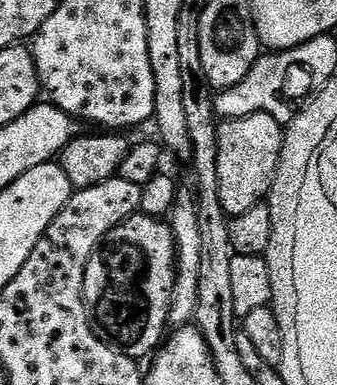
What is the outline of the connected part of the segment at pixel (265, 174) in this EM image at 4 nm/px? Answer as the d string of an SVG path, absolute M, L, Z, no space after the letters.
M265 111L241 119L226 119L219 124L218 193L222 197L222 209L229 217L246 213L246 209L254 209L254 205L267 200L268 190L274 181L274 173L278 169L278 157L282 153L283 140L284 127Z

